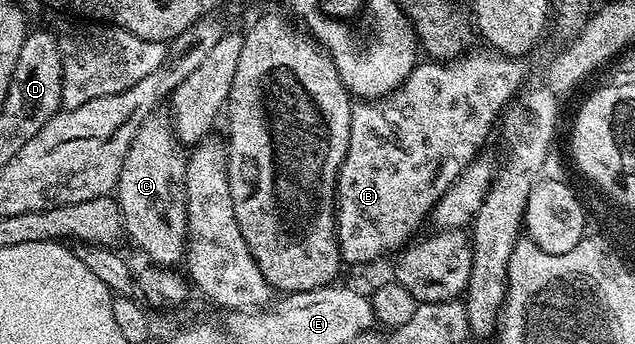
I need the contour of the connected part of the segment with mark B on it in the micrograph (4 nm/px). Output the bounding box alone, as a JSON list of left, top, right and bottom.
[335,52,527,266]

